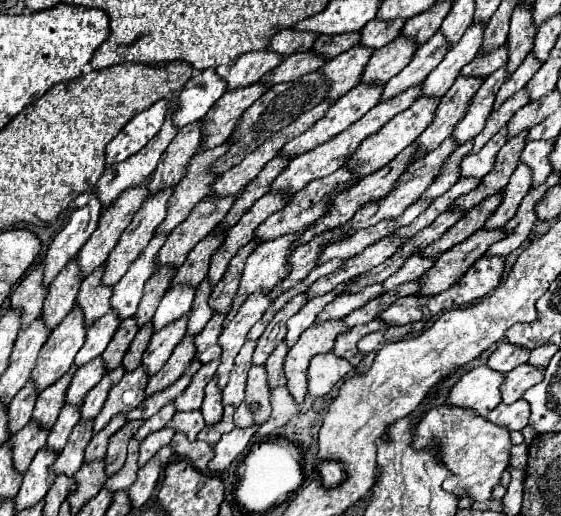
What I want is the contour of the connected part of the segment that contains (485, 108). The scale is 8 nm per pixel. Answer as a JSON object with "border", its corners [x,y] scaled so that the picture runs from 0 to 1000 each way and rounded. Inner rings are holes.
{"border":[[[891,128],[884,140],[877,140],[863,155],[856,174],[841,190],[841,202],[838,202],[827,233],[820,233],[820,240],[809,248],[806,267],[816,279],[827,279],[831,271],[841,271],[866,244],[866,233],[870,233],[870,225],[877,217],[877,205],[881,205],[881,194],[884,194],[884,178],[902,159],[902,151],[906,151],[902,128]]]}

